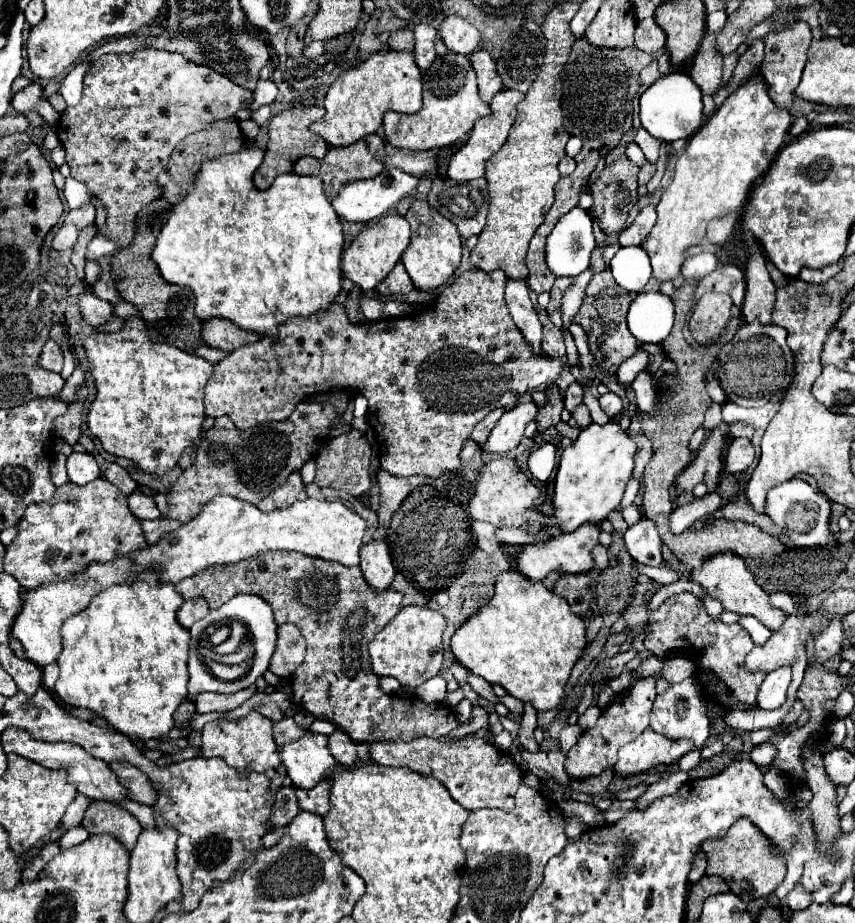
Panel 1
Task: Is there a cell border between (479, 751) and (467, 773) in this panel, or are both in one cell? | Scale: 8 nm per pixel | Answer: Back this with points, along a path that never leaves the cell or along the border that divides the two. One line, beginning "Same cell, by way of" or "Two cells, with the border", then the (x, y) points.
Same cell, by way of (483, 764)

